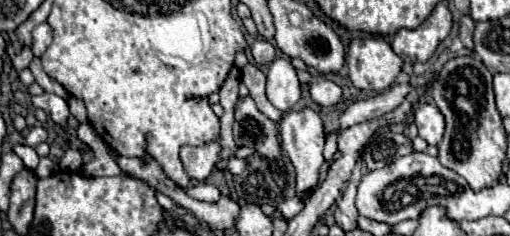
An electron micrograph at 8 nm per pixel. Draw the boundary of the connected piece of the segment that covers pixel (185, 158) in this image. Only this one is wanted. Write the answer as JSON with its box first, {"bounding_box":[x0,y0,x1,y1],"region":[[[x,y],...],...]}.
{"bounding_box":[180,141,220,181],"region":[[[214,141],[210,145],[204,145],[204,147],[184,145],[180,149],[180,161],[184,165],[184,171],[186,171],[188,179],[204,181],[210,175],[212,167],[218,159],[218,151],[220,151],[218,141]]]}

